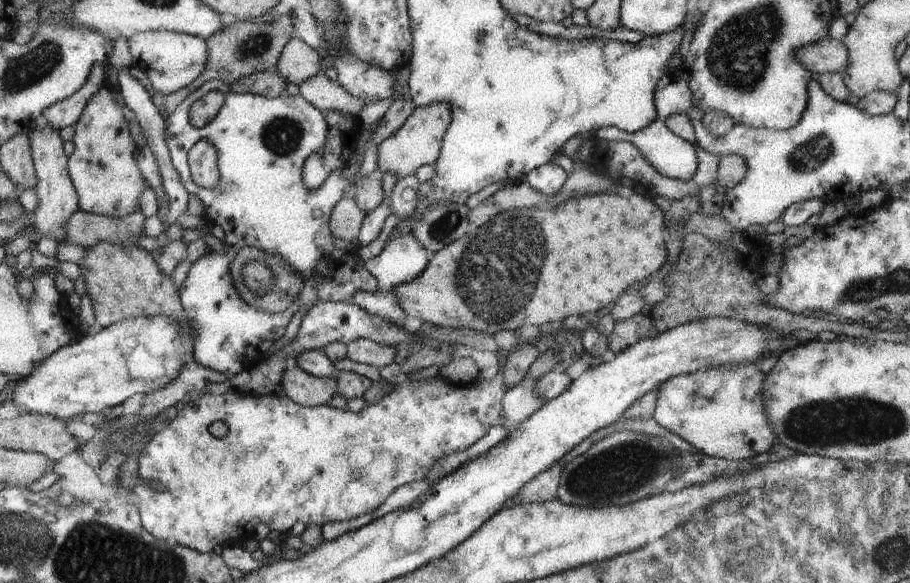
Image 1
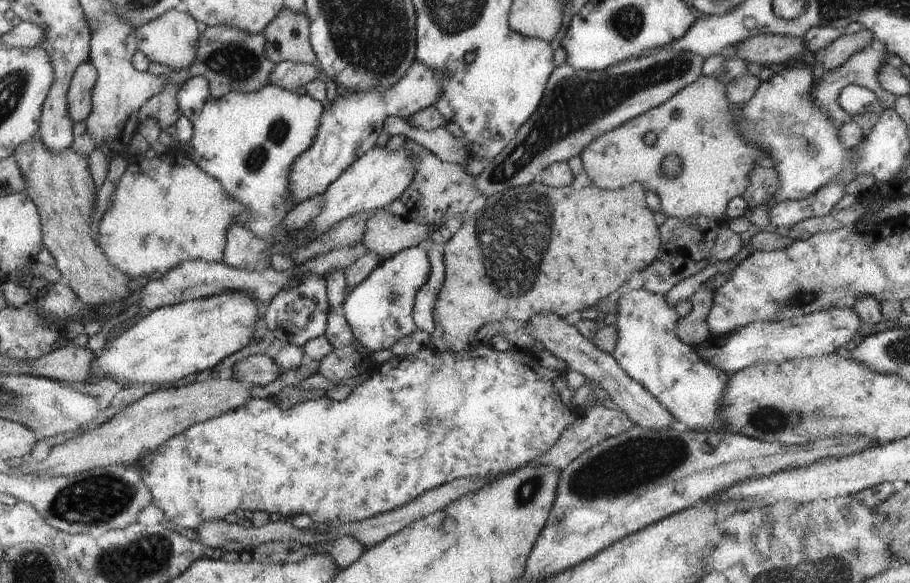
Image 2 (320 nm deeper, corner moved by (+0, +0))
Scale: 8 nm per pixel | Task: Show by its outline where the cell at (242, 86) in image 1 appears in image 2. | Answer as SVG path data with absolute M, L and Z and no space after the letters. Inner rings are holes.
M282 61L271 72L269 84L289 91L296 91L300 86L306 86L310 81L318 78L319 70L314 65Z

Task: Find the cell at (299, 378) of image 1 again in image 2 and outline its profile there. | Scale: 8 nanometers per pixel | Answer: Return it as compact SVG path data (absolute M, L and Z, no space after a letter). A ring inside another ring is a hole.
M265 354L247 356L231 366L232 378L250 386L264 386L282 371L284 370Z

